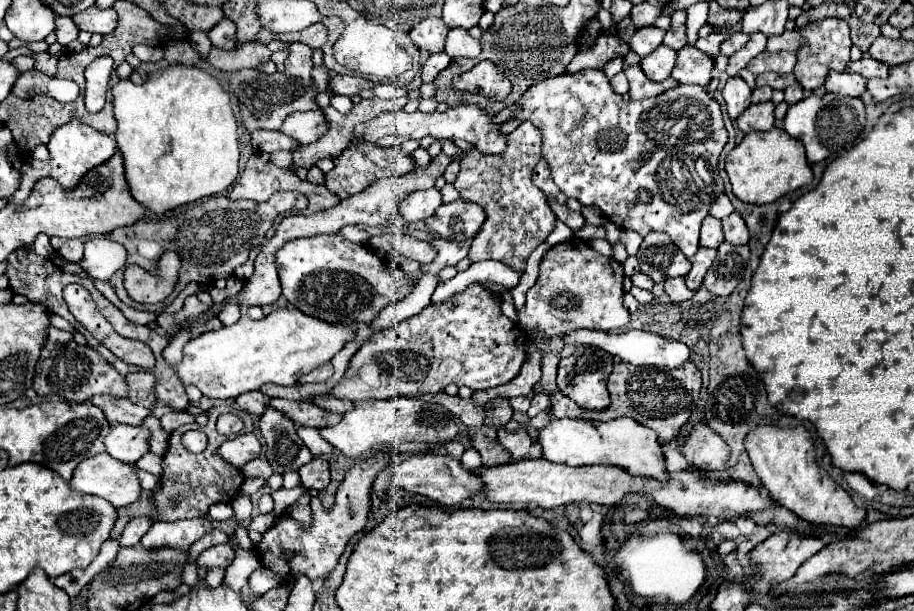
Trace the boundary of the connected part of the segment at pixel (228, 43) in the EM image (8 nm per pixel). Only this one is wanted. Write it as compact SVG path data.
M224 17L220 23L216 23L216 25L208 31L208 37L210 37L210 41L212 41L214 47L234 49L234 47L236 47L236 43L232 43L234 33L236 33L236 25L234 25L230 19Z

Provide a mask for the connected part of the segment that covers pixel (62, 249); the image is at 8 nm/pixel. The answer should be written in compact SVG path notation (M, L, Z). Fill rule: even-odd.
M52 237L52 247L54 247L54 251L56 251L56 253L64 255L66 259L70 259L70 261L80 261L81 251L83 249L83 239Z

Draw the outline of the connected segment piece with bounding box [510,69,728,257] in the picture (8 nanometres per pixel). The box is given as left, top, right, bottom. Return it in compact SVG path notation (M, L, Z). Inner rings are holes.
M582 69L578 73L564 73L564 75L558 75L558 77L552 77L552 79L546 79L546 81L540 81L540 83L534 83L516 103L514 103L518 109L516 113L510 117L510 119L518 119L518 121L532 121L546 137L544 137L544 159L548 161L550 169L552 169L552 179L554 183L560 187L562 193L566 193L568 197L572 199L578 199L582 205L588 205L588 207L598 207L608 221L612 221L614 225L618 225L620 229L632 229L636 233L640 233L642 237L648 235L650 231L662 231L662 233L668 233L670 239L684 251L686 257L692 257L696 255L696 251L700 249L700 243L698 243L698 235L700 235L700 225L702 225L702 219L708 215L712 203L716 201L718 195L724 193L724 181L720 177L720 171L718 171L718 157L728 141L728 131L724 127L724 119L722 119L722 109L720 105L716 103L716 99L712 99L700 85L678 85L674 89L668 89L666 93L658 95L658 97L652 97L652 99L642 99L642 101L630 101L626 103L622 99L622 95L618 95L612 85L610 85L610 79L604 75L604 71L600 69ZM670 105L686 105L682 111L674 113Z

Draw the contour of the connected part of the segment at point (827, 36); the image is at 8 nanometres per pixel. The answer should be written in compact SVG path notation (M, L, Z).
M828 17L828 19L812 21L812 23L808 23L808 27L798 27L796 31L804 37L804 45L800 45L796 51L798 61L794 65L794 75L804 89L820 87L830 69L836 69L836 71L846 69L846 65L850 61L852 41L850 41L850 29L842 19Z

